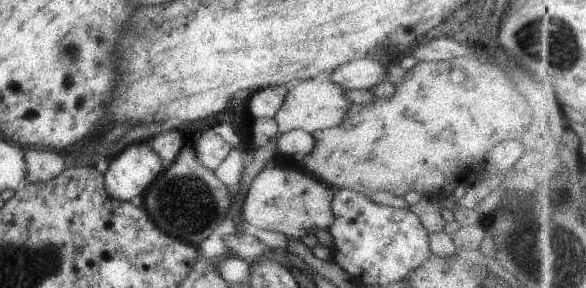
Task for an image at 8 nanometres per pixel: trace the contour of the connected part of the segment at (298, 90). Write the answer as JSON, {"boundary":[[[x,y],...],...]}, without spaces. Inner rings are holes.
{"boundary":[[[313,77],[303,81],[295,82],[286,94],[286,98],[280,106],[276,120],[279,132],[285,133],[294,129],[300,129],[304,132],[313,133],[317,130],[332,128],[344,122],[350,100],[343,96],[344,88],[340,88],[336,82],[332,82],[328,77]]]}

